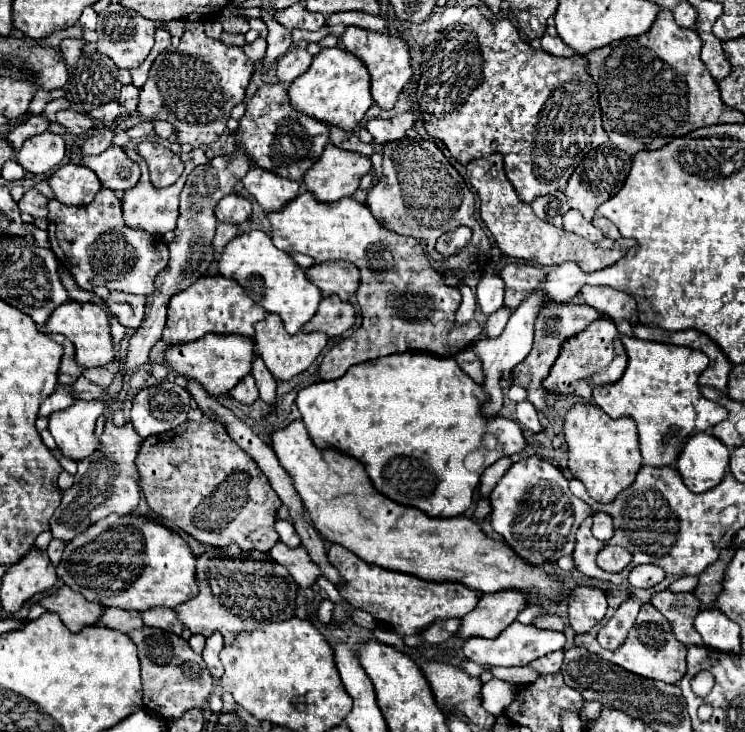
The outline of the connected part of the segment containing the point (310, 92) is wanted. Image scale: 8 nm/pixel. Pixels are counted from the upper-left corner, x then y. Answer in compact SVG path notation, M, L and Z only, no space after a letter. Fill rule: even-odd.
M333 47L321 49L313 57L309 71L291 83L289 99L297 111L307 113L309 117L319 119L327 125L337 125L341 129L353 131L367 113L367 109L373 105L369 89L371 77L359 57L351 55L349 51L343 51L341 47Z

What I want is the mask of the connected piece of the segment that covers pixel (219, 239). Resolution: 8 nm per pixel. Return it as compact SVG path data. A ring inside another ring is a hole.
M219 223L215 237L213 237L213 249L215 255L221 255L221 251L225 249L225 245L237 235L237 225L227 225L227 223Z

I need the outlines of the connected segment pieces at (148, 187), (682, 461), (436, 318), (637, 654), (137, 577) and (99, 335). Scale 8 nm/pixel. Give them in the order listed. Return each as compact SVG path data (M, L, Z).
M193 149L189 153L179 153L179 157L183 159L185 163L185 170L181 175L179 181L175 181L173 185L169 187L155 187L151 181L149 181L149 171L147 171L147 163L141 161L139 167L141 167L141 179L139 183L131 189L131 191L125 191L121 203L123 203L123 217L125 217L125 223L129 227L135 227L135 229L143 229L143 231L151 231L151 233L157 233L157 235L165 235L167 231L173 231L175 225L177 225L177 217L179 217L179 195L181 195L181 189L185 184L187 175L197 167L197 165L203 165L207 163L207 155L201 151L201 149Z
M709 433L693 435L677 457L677 471L691 491L703 493L715 487L729 465L727 447Z
M303 191L289 203L285 203L281 209L267 213L267 219L271 223L271 237L273 245L281 251L287 253L305 253L313 257L317 263L319 261L335 261L335 259L345 259L351 261L353 265L359 267L361 271L361 285L355 293L359 305L361 305L361 315L363 315L363 325L351 333L351 337L341 339L321 361L319 373L321 379L337 379L341 377L351 365L365 363L369 359L393 355L393 353L403 353L403 351L429 351L439 357L453 357L461 349L469 347L471 341L477 339L477 335L483 331L483 327L461 327L455 323L455 311L461 303L461 293L459 289L453 289L445 285L443 275L433 269L431 261L427 261L427 255L417 239L403 237L399 233L393 233L389 229L383 229L377 219L371 215L369 207L363 203L345 197L335 203L323 203L317 201L313 193Z
M645 603L637 615L635 625L631 627L625 643L615 651L606 651L597 643L597 634L613 613L614 609L608 609L605 617L591 631L587 631L587 635L575 635L575 645L587 647L591 653L597 653L601 659L607 659L635 675L643 675L647 679L659 679L665 683L677 683L685 671L687 647L675 639L669 621L651 603Z
M109 515L67 543L57 575L87 601L143 613L153 607L177 607L197 595L195 557L175 531L137 515Z
M67 301L67 303L63 303L63 307L57 307L53 311L53 315L47 321L47 325L43 327L43 331L45 329L47 329L47 333L63 333L75 345L75 361L83 369L107 367L109 363L115 361L115 345L113 345L113 337L109 331L109 317L97 305L89 305L89 303L83 305L77 301Z

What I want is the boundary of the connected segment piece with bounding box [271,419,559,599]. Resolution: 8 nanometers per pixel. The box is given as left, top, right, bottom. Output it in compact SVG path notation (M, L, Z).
M295 419L287 427L271 433L271 445L281 467L291 475L293 487L301 497L305 511L309 513L309 519L313 521L315 529L331 543L339 543L347 547L367 563L391 567L393 571L397 569L411 571L411 575L419 575L421 579L459 579L459 583L467 583L467 587L481 593L495 593L501 589L519 589L519 591L531 589L531 593L537 593L537 595L547 595L551 599L559 597L559 585L551 575L547 575L539 567L531 567L529 563L523 563L523 559L519 559L511 551L511 547L489 539L481 531L479 523L475 523L473 519L467 519L463 515L451 517L451 519L433 519L415 507L399 505L387 499L385 495L381 495L379 491L375 491L371 479L367 477L363 465L357 459L333 447L319 449L311 441L301 419Z

